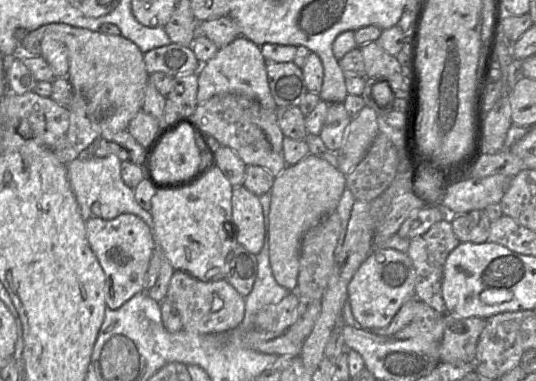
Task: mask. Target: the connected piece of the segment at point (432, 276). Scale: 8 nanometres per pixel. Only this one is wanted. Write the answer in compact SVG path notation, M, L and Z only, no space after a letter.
M441 220L433 224L426 233L411 239L406 252L416 271L415 297L443 315L447 312L442 295L444 265L448 255L460 243L461 241L454 233L451 222Z

